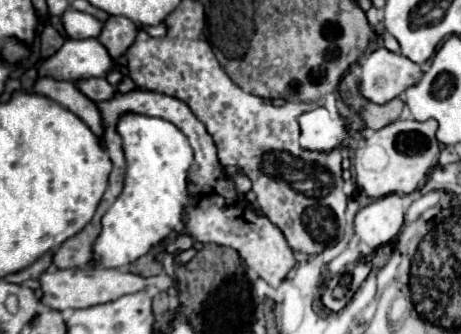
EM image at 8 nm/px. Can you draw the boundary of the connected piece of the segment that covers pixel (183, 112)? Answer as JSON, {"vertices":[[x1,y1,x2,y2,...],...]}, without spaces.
{"vertices":[[134,89,128,93,116,91,112,99,98,103,98,111,102,115,102,125,104,125,104,145,112,157,114,171,110,173,110,185,102,197,102,203,94,215,94,219,78,235,70,237,66,243,62,243,62,247,58,247,58,251,52,257,54,267,58,267,58,269,84,267,94,259,94,243,102,231,100,221,102,221,104,213,110,209,110,205,114,203,114,199,122,193,122,187,124,187,126,159,124,159,124,151,122,151,122,137,118,135,116,125,122,115,138,113,138,115,148,115,148,117,160,117,160,119,174,123,180,131,184,131,184,135,188,137,188,141,194,149,194,163,188,171,188,187,190,187,192,203,186,205,180,233,190,235,196,243,214,243,214,245,232,247,248,263,248,267,268,285,278,287,282,283,286,273,296,265,294,253,292,253,290,245,286,243,284,233,266,215,258,215,252,205,248,205,248,203,244,203,244,199,240,199,234,181,226,175,224,167,218,161,218,151,216,151,212,135,206,131,206,125,202,121,198,121,198,117,190,111,190,107,184,101,164,95,164,93,154,93,154,91,144,91,144,89]]}

